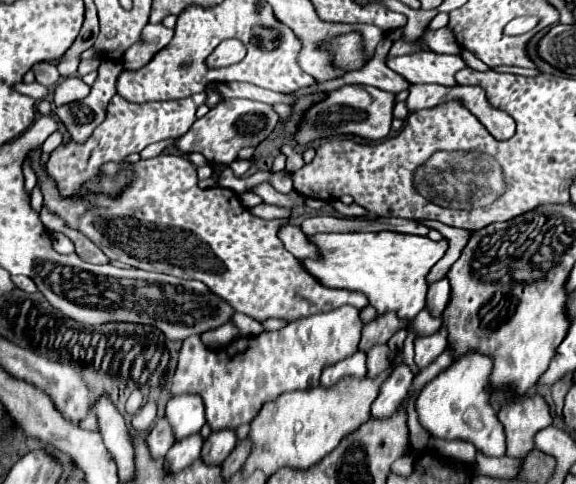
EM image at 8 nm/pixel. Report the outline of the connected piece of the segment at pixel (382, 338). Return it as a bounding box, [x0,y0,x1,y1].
[359,313,405,351]

